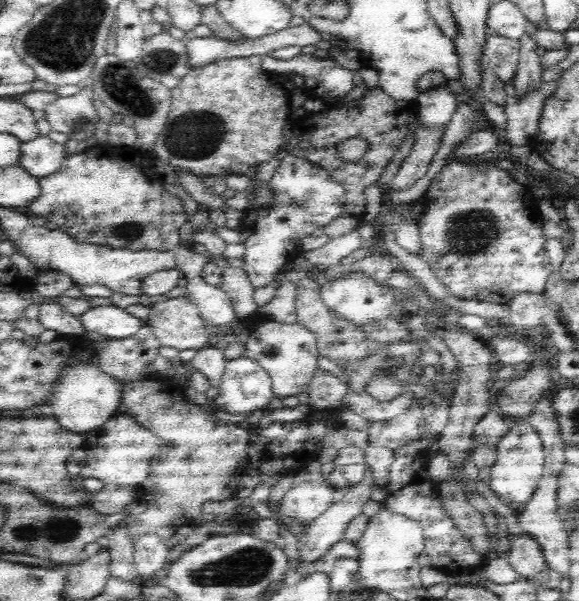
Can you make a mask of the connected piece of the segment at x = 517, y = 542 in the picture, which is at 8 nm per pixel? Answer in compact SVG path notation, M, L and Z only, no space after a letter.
M525 532L514 535L505 557L517 575L532 577L547 567L541 545L535 537Z

